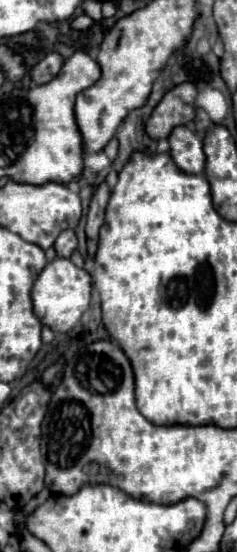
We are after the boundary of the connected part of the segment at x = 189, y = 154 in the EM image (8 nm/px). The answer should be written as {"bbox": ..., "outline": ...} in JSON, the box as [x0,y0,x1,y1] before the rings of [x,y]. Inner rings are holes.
{"bbox":[168,125,206,173],"outline":[[[180,125],[172,131],[172,137],[168,137],[168,141],[170,141],[170,155],[184,173],[204,173],[206,167],[204,143],[192,129]]]}

